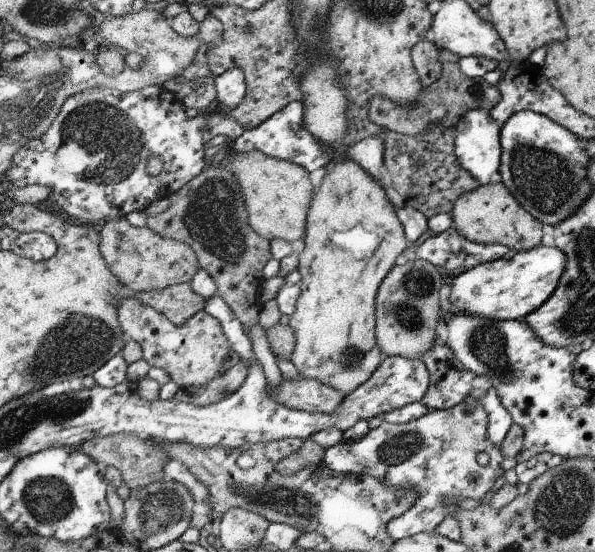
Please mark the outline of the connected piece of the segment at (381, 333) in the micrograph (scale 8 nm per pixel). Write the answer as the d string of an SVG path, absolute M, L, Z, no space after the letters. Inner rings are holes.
M426 260L407 261L403 265L395 265L381 281L376 294L376 341L387 357L419 359L421 353L432 347L437 338L435 328L441 316L439 289L443 285L444 281L438 268Z

